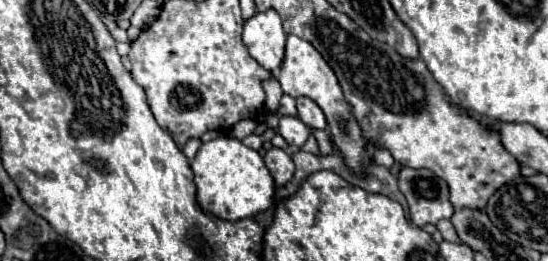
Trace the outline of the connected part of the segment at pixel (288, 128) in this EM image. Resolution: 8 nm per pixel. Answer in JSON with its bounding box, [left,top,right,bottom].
[278,117,310,149]

